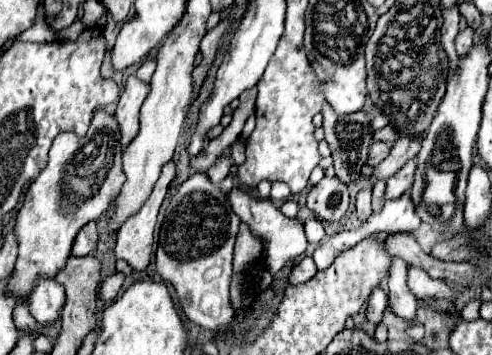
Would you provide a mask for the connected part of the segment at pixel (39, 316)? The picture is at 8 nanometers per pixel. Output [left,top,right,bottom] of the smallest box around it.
[29,279,65,327]

